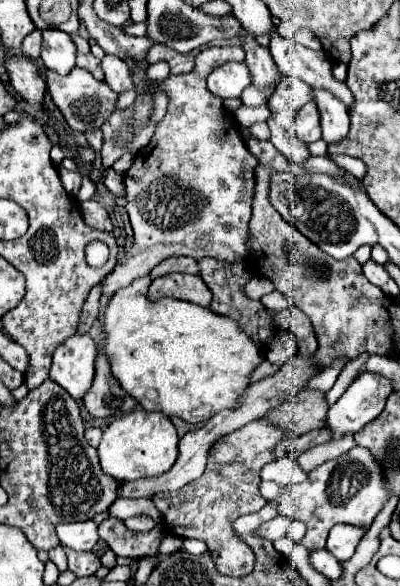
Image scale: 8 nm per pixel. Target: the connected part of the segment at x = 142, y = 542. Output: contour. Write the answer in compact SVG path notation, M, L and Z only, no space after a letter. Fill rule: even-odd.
M104 519L98 525L98 533L116 555L132 559L156 555L160 541L166 537L162 527L154 527L148 533L136 533L130 531L120 519Z

